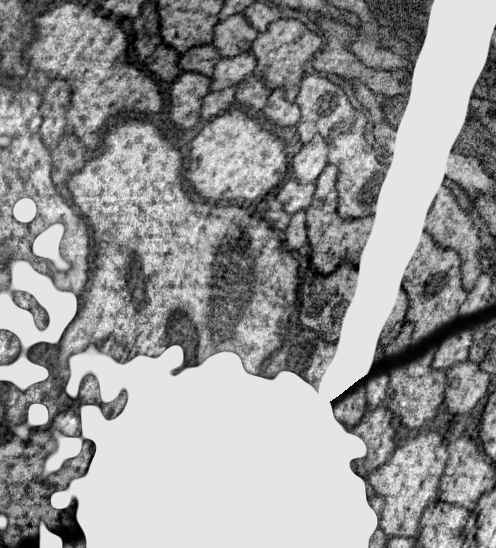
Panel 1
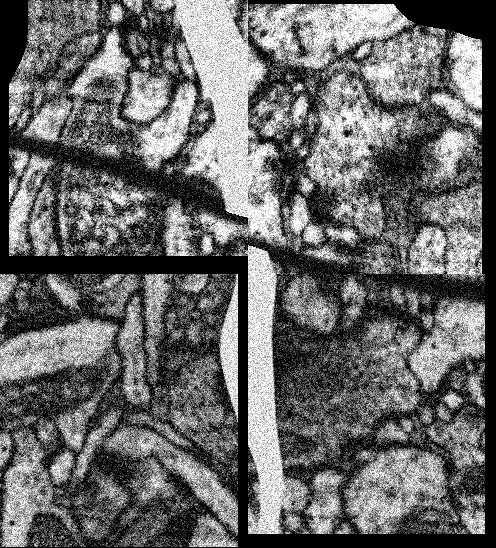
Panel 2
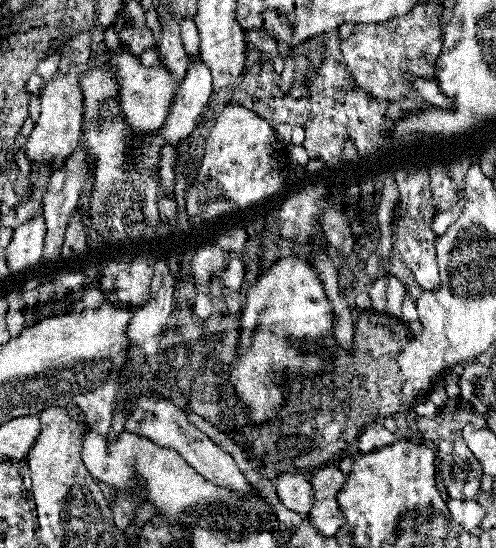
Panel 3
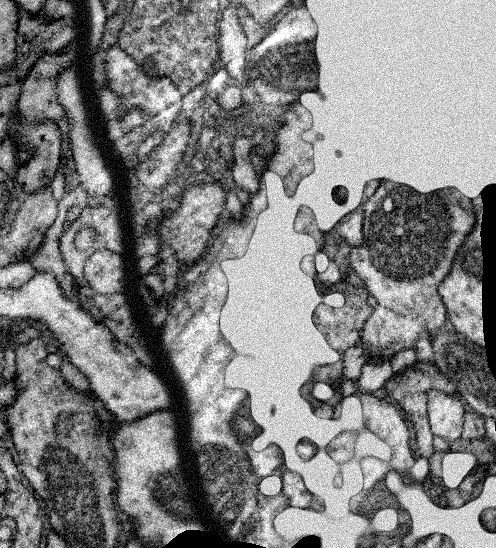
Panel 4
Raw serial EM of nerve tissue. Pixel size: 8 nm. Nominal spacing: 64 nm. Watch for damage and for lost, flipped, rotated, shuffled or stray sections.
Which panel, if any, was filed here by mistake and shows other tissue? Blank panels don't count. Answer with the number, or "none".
1

